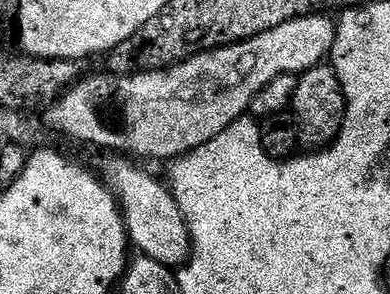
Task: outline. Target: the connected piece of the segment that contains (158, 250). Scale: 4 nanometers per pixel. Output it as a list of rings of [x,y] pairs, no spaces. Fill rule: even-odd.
[[[116,156],[108,170],[114,174],[115,191],[122,201],[124,221],[133,243],[141,246],[145,255],[151,256],[163,266],[180,268],[188,258],[188,245],[193,245],[193,228],[184,214],[180,202],[167,185],[164,186],[148,170],[143,170],[135,161]],[[133,162],[133,163],[132,163]]]

